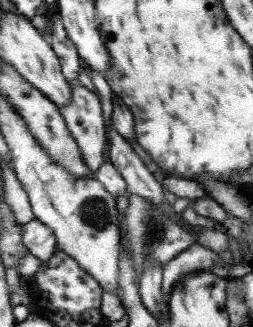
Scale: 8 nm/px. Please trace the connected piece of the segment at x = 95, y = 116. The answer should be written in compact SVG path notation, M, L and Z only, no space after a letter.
M72 79L70 83L73 86L73 99L67 106L59 108L65 115L70 134L75 136L85 161L93 170L91 176L97 178L97 170L100 170L105 161L105 152L108 151L103 104L100 97L82 86L77 79Z

